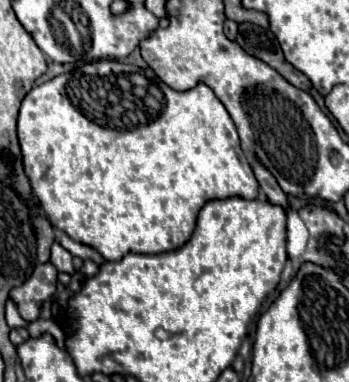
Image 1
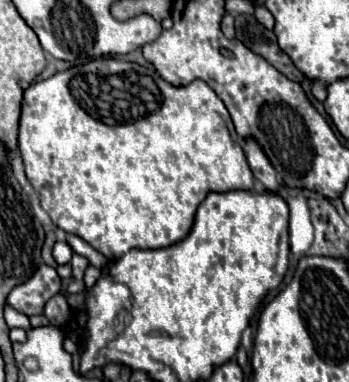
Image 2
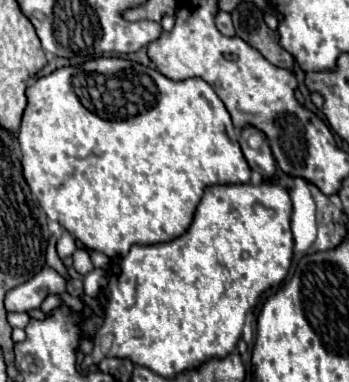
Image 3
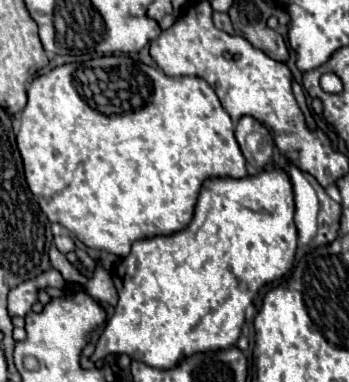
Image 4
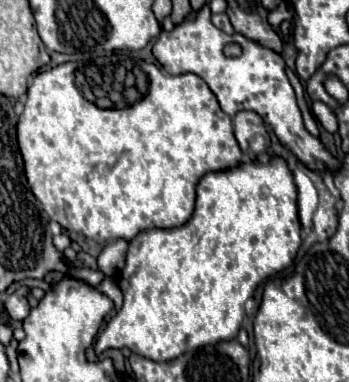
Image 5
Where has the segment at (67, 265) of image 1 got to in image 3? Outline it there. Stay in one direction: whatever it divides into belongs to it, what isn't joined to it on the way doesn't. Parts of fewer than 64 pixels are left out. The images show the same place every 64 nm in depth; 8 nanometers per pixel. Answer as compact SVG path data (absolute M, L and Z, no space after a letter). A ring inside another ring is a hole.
M64 232L62 238L58 238L58 244L56 244L56 252L58 252L58 256L64 260L66 256L72 256L74 250L76 250L74 238L72 238L68 232Z

